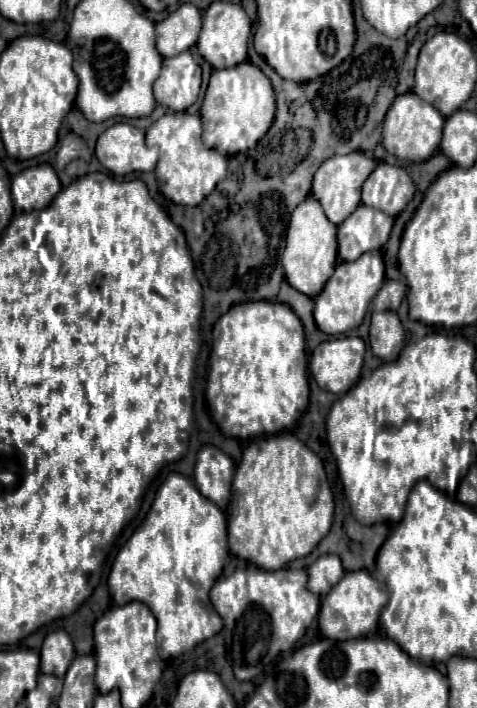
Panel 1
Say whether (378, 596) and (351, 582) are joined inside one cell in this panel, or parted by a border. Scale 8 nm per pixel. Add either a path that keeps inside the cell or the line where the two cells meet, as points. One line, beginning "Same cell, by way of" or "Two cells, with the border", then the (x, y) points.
Same cell, by way of (373, 590), (362, 582)

